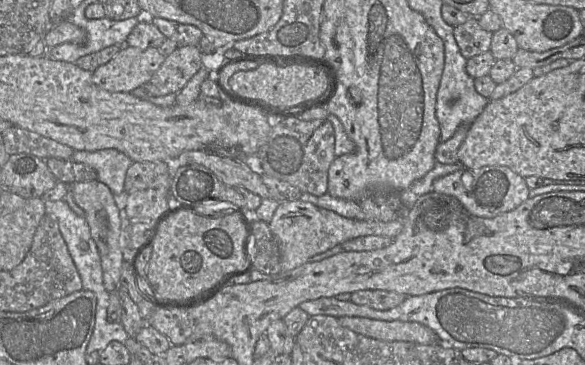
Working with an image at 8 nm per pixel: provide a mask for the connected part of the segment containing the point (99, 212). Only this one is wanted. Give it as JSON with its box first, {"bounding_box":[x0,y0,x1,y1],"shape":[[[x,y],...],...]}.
{"bounding_box":[68,180,126,293],"shape":[[[99,180],[68,184],[76,204],[85,212],[85,219],[90,228],[90,234],[96,243],[103,274],[103,285],[110,293],[118,289],[121,267],[126,252],[121,247],[122,220],[110,189]]]}

